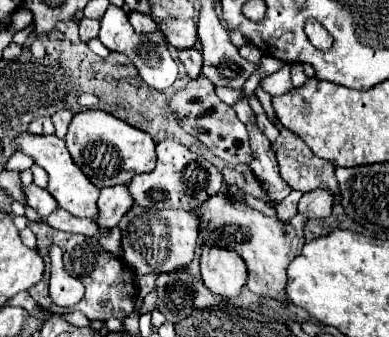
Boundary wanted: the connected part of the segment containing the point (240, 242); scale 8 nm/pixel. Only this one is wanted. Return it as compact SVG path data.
M314 190L303 194L298 207L298 215L290 222L280 222L276 216L266 216L258 210L252 210L246 204L232 202L230 196L224 192L208 198L202 206L202 228L200 228L200 242L210 246L222 246L228 250L236 250L248 268L248 288L262 298L272 298L290 304L286 298L286 268L288 264L300 254L305 239L304 226L308 220L314 218L328 218L332 214L332 200L334 196L328 190Z

